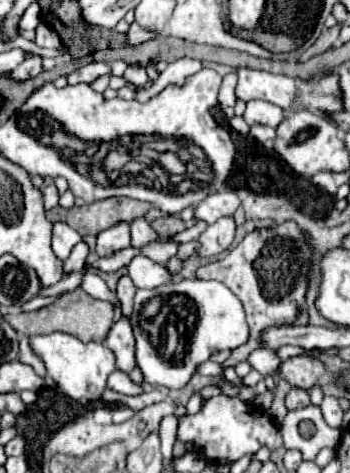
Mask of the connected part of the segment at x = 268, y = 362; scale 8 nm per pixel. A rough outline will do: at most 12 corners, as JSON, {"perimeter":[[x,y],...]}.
{"perimeter":[[254,350],[248,364],[262,375],[279,372],[274,350]]}

